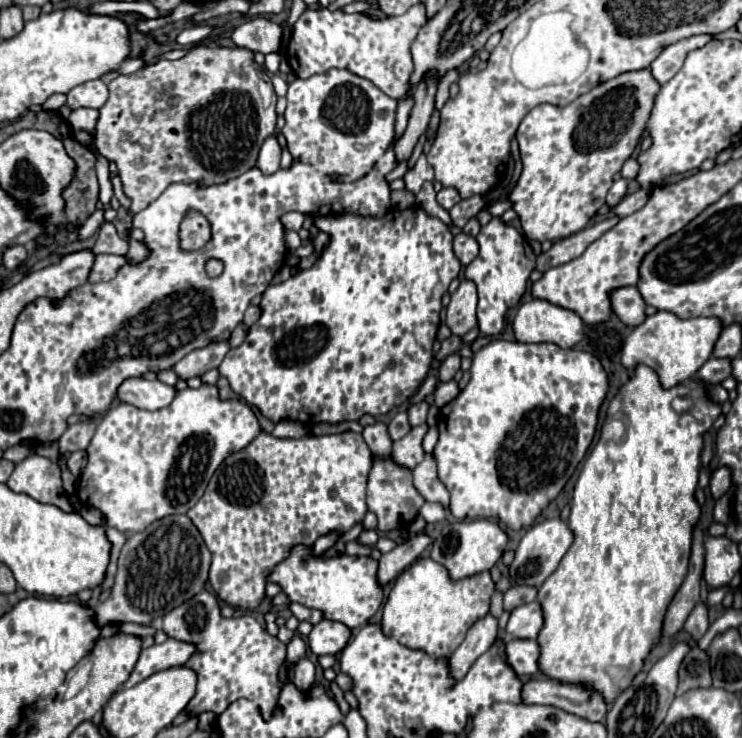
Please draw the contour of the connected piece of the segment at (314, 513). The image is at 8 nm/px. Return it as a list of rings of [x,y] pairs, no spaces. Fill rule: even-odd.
[[[343,432],[343,434],[333,434],[333,436],[305,436],[299,440],[293,438],[275,438],[273,434],[259,434],[247,448],[227,456],[223,460],[223,464],[215,470],[213,478],[209,480],[209,486],[205,490],[205,494],[201,496],[201,500],[187,512],[187,516],[193,520],[193,524],[197,526],[197,530],[201,532],[207,548],[211,550],[211,570],[209,570],[209,584],[215,590],[217,598],[233,608],[239,610],[255,610],[261,600],[265,598],[265,574],[277,564],[281,562],[281,558],[285,558],[285,554],[289,552],[291,546],[295,544],[305,544],[305,546],[313,546],[313,542],[321,536],[327,534],[331,530],[339,530],[339,532],[347,532],[351,526],[355,526],[357,522],[363,520],[365,512],[367,512],[367,504],[365,504],[365,482],[367,482],[367,474],[369,474],[369,466],[371,466],[371,452],[369,446],[365,444],[365,440],[361,438],[361,434],[357,432]]]

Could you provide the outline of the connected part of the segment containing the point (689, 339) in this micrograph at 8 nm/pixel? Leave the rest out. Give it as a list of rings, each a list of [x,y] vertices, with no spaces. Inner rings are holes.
[[[655,312],[653,316],[647,316],[643,324],[635,326],[635,330],[627,336],[623,344],[623,356],[621,362],[627,368],[633,368],[637,364],[651,366],[659,378],[661,386],[671,388],[675,384],[687,382],[695,376],[695,372],[711,358],[713,348],[721,336],[723,324],[719,318],[679,318],[675,314],[667,312]]]

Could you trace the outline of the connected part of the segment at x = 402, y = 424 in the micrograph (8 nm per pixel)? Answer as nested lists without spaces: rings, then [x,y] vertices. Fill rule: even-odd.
[[[397,412],[393,418],[391,418],[391,422],[389,422],[389,436],[393,438],[393,440],[397,440],[397,438],[403,438],[409,430],[411,430],[411,424],[409,424],[409,420],[407,420],[407,412]]]

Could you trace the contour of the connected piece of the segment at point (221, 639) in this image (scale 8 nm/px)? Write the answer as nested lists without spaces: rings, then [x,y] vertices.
[[[201,590],[191,600],[163,616],[163,630],[169,634],[169,638],[193,642],[199,648],[199,652],[193,654],[193,658],[189,658],[185,664],[199,676],[197,694],[187,706],[191,716],[199,716],[207,710],[221,714],[225,706],[229,706],[229,702],[237,700],[239,696],[253,696],[265,718],[271,718],[273,710],[277,708],[277,694],[281,690],[277,670],[285,660],[285,644],[267,634],[255,618],[223,618],[219,614],[219,602],[215,594]]]

